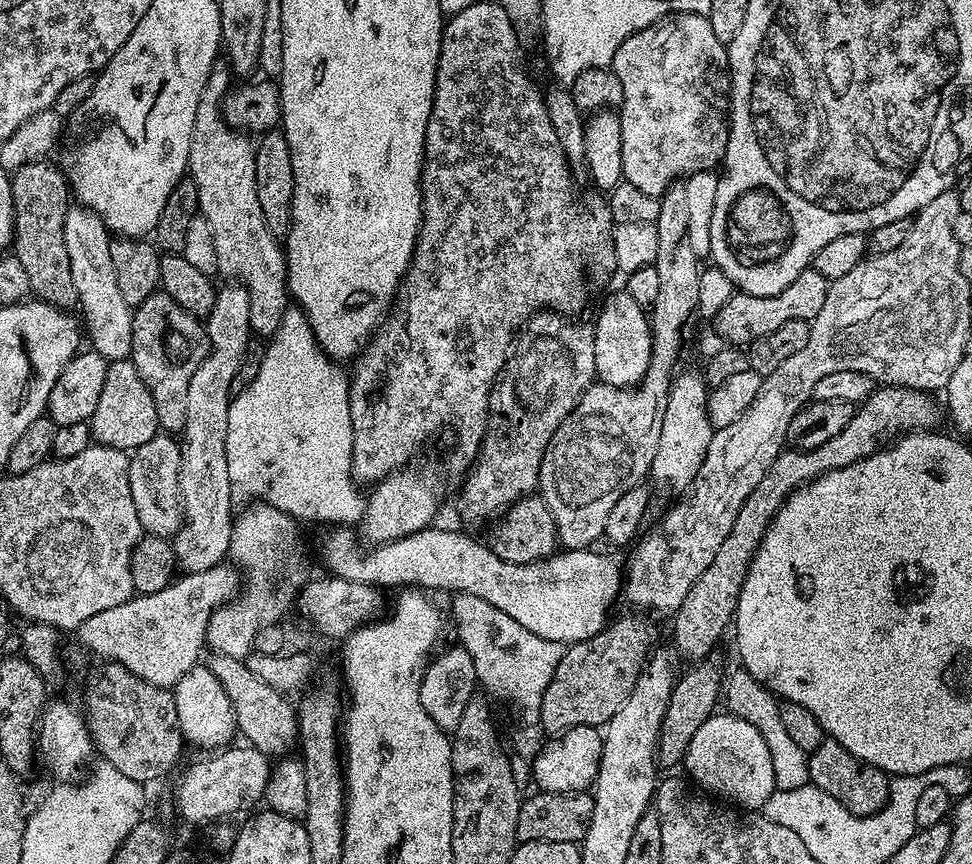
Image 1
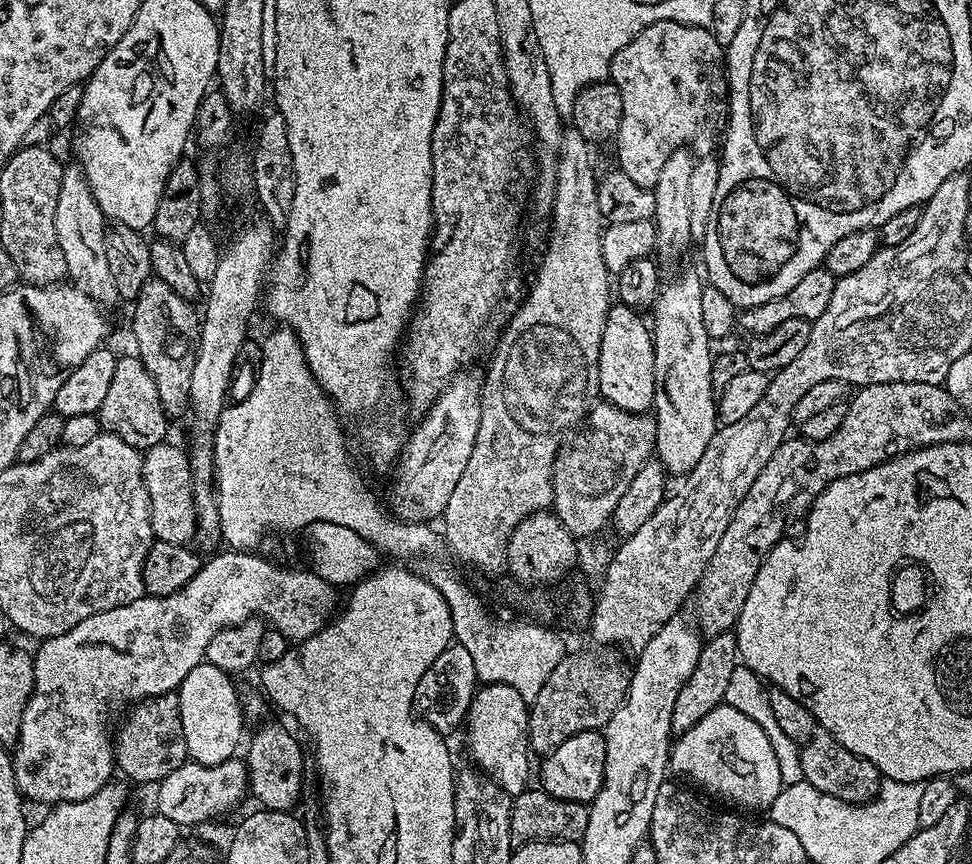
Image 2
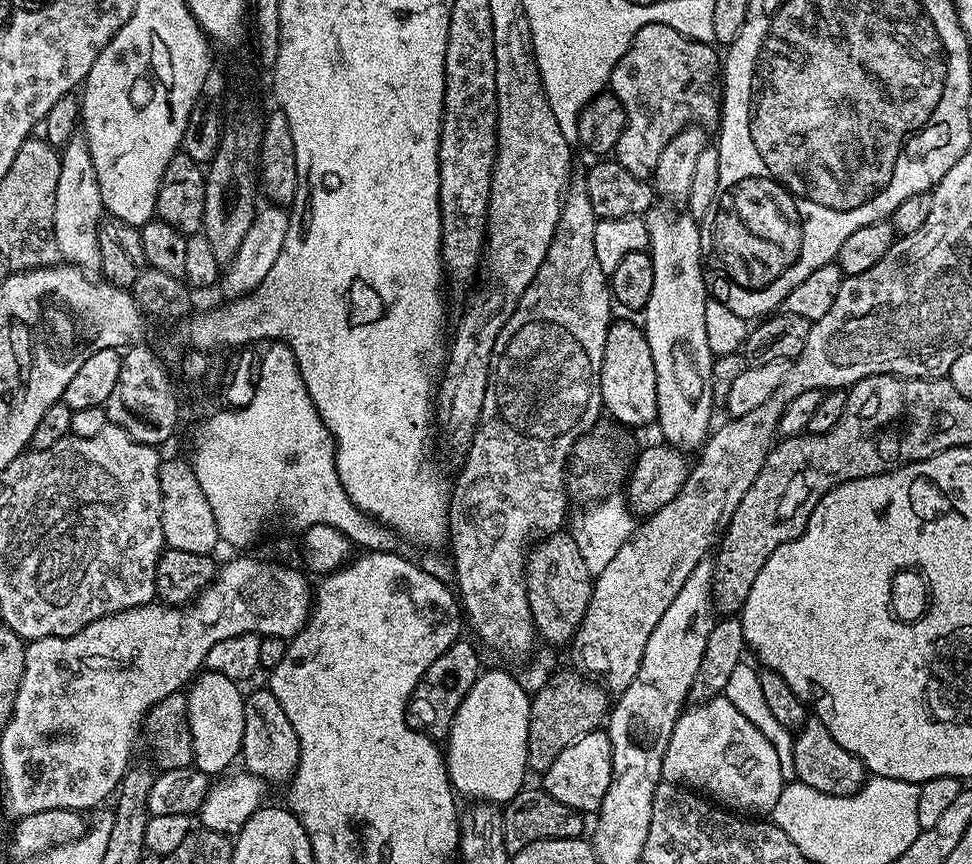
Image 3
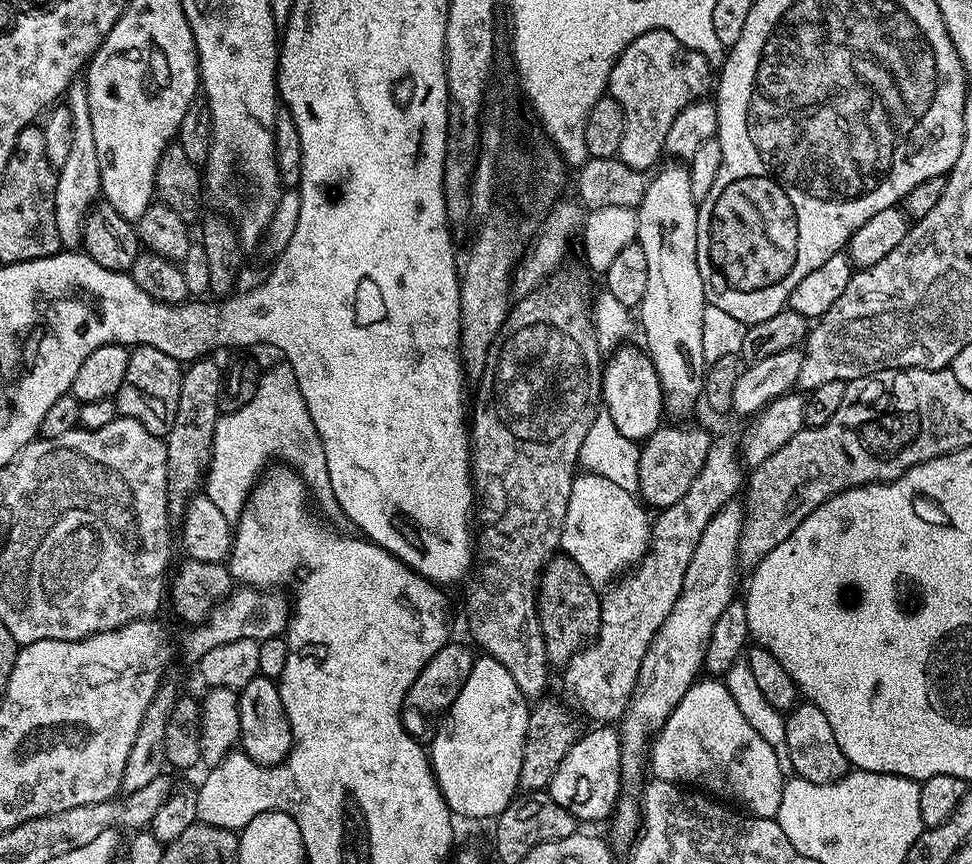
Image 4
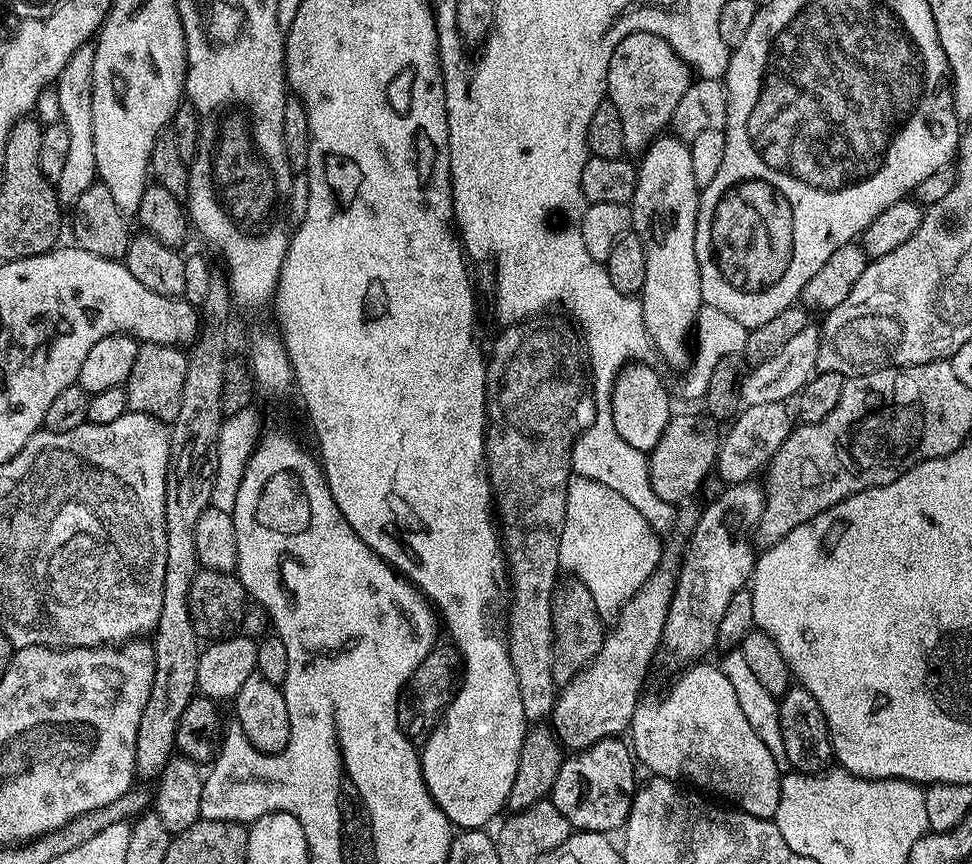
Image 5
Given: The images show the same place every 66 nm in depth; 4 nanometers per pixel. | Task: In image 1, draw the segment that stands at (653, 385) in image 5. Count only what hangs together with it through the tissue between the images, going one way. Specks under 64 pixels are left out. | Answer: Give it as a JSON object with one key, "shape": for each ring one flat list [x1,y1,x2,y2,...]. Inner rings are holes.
{"shape":[[626,290,612,292,594,319,594,366,603,383,631,388,644,379,652,357,652,325,649,313]]}

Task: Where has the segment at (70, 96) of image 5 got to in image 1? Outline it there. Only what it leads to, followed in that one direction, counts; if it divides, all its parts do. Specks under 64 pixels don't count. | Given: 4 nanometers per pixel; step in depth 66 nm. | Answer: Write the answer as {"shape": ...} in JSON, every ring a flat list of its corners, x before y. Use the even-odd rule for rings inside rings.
{"shape":[[69,207,64,216,66,254,70,258,70,274,74,278,79,311,84,311,82,324,91,351,102,354,109,362,126,360,132,354,133,305,122,298,118,291,118,277,114,274,114,262,110,258,112,240,107,226,88,208]]}

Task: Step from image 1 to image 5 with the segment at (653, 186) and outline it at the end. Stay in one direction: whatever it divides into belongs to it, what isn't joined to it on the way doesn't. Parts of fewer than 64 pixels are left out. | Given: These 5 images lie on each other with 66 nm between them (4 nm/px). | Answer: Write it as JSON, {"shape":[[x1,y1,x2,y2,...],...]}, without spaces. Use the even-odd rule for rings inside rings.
{"shape":[[630,34,614,46,608,71,607,99,618,108,622,117,622,142,625,153,643,154,652,141,671,125,672,115,682,94,692,85,694,72,686,61,654,34]]}

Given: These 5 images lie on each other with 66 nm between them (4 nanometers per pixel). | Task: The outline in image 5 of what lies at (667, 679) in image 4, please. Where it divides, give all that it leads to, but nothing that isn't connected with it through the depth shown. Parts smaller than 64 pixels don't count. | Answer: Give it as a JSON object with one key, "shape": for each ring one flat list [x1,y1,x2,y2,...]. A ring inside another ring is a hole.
{"shape":[[755,479,747,480,741,484,730,484,723,489,724,493,705,510,700,516,700,521,696,524,696,529,692,532,692,537,688,540,688,549,684,552,684,561,681,562,680,568,678,567,678,575,676,577,676,589,672,595,672,601,668,607,668,617,664,623,664,638,662,641,663,647,669,648,672,652,677,652,682,659,688,660,684,662,700,662,705,659,704,656,711,648,717,647,716,639,718,638,718,622,722,622,722,614,726,611,726,605,730,603,730,598,734,594,738,594,740,588,745,587,752,579,752,569,756,567,757,553,752,552,754,549,754,533,756,531,756,523,760,521,760,515,764,509,764,489]]}

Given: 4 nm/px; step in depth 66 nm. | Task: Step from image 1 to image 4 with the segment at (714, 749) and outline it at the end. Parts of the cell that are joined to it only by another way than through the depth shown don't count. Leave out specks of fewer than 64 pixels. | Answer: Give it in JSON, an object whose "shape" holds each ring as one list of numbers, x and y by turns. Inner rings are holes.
{"shape":[[720,678,704,679,697,679,682,698,678,709,680,728,665,726,655,737,650,748,651,775,671,784,691,786,717,801,727,802,743,810,747,815,771,820,778,814,778,806,782,806,786,774,778,766,774,750,770,750,770,742,766,742,766,738,762,738,762,734,758,734,758,730,754,730,754,726,750,726,746,718,742,718,742,710,738,710,738,702,730,698,727,683]]}

